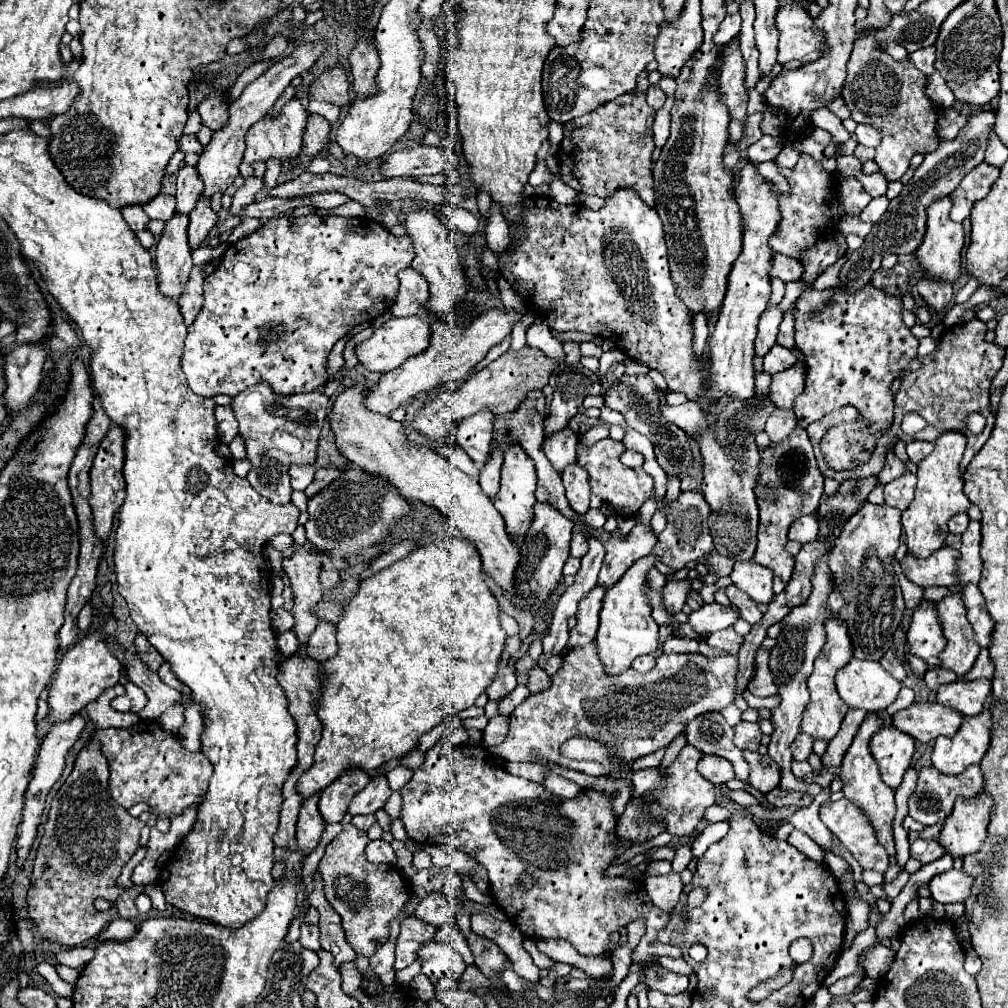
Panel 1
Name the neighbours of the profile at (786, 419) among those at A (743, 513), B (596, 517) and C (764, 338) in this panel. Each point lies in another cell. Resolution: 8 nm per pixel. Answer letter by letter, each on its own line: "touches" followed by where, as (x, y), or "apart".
A: touches (767, 418)
B: apart
C: apart

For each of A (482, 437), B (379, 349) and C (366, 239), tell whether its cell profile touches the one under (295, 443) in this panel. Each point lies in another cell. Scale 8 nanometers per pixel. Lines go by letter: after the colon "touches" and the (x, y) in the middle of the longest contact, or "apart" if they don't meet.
A: apart
B: apart
C: touches (274, 391)

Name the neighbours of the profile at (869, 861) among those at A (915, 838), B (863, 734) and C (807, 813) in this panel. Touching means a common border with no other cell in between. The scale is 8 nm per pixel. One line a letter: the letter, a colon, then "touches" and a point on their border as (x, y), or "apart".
A: apart
B: touches (872, 828)
C: touches (821, 818)

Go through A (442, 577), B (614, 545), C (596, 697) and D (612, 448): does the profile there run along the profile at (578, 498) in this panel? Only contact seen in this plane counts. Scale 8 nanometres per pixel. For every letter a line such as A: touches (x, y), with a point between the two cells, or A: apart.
A: apart
B: apart
C: apart
D: touches (587, 475)

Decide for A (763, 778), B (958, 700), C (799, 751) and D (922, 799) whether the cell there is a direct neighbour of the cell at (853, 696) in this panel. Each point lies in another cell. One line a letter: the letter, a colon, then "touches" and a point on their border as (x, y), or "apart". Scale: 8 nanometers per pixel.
A: apart
B: apart
C: apart
D: apart

